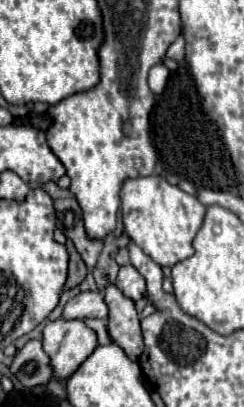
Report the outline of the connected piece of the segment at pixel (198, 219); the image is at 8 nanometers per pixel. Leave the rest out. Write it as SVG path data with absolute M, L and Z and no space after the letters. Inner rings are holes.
M140 177L124 183L120 199L126 233L160 267L172 267L194 255L192 241L206 215L206 207L194 195L184 193L162 177Z

